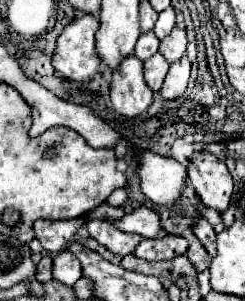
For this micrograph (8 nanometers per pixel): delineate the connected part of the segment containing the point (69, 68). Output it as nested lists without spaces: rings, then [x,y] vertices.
[[[93,16],[75,18],[57,38],[53,68],[63,74],[63,78],[71,82],[91,80],[101,60],[97,60],[95,50],[95,32],[99,28],[99,20]]]

